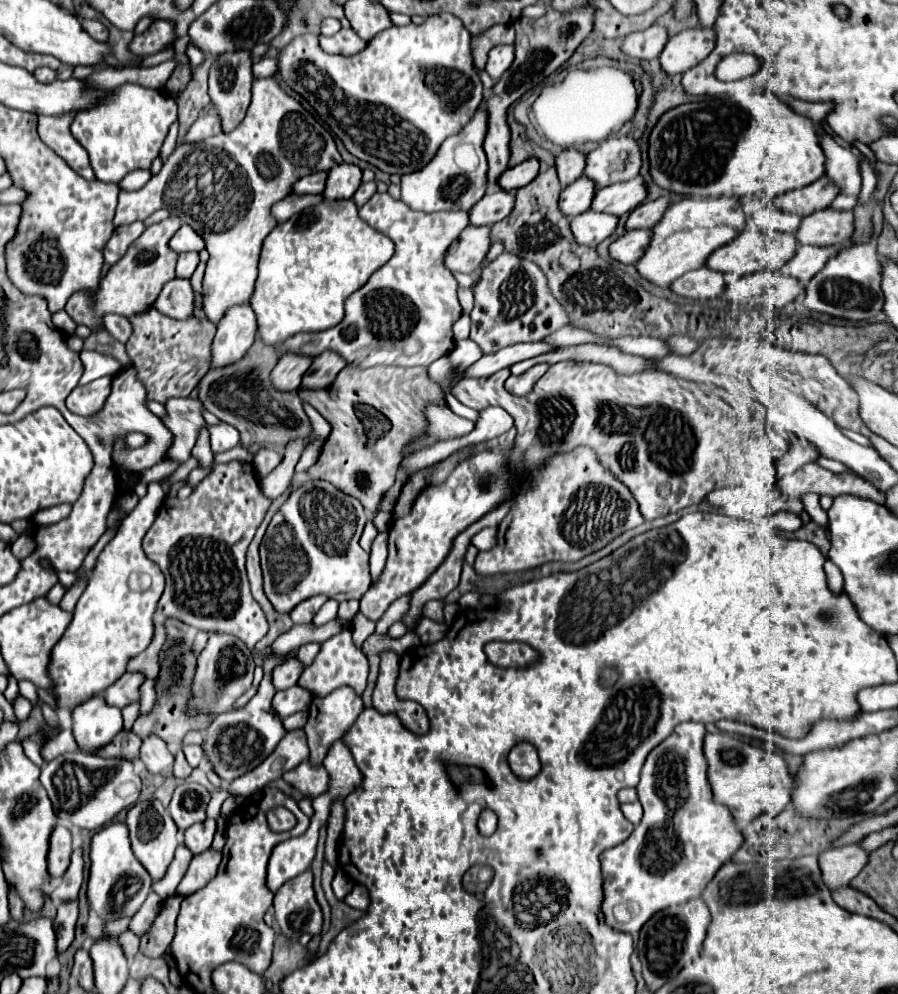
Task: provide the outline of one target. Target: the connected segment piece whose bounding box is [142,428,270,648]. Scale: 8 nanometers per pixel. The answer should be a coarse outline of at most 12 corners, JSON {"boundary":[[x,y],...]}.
{"boundary":[[252,464],[208,466],[142,548],[166,576],[156,614],[254,648],[268,632],[246,576],[264,520]]}

